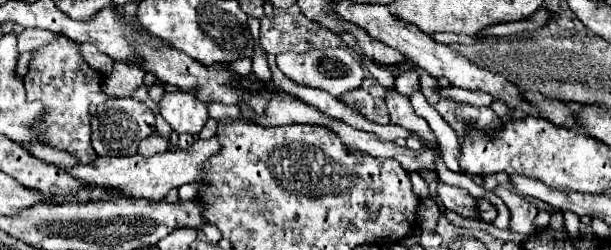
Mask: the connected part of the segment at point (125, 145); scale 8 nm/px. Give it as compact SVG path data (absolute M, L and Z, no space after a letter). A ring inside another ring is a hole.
M130 98L126 100L128 108L116 112L112 108L104 108L102 114L92 116L92 146L98 156L134 156L142 138L154 132L154 114L142 102Z

